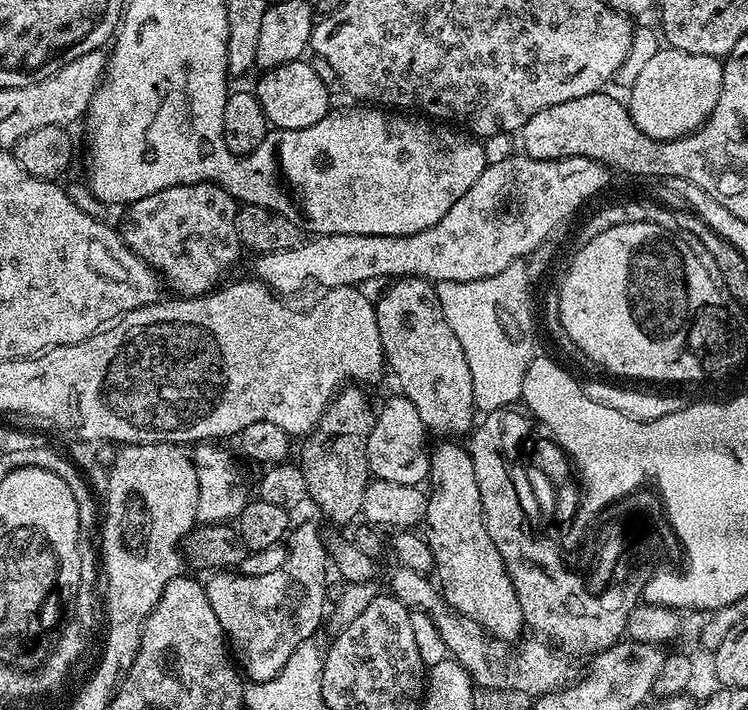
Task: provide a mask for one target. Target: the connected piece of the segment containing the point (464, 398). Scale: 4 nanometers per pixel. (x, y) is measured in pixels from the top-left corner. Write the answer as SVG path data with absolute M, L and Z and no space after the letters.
M405 276L393 279L388 285L389 288L381 294L380 300L375 301L378 334L382 338L387 371L396 375L396 380L400 383L399 391L403 396L410 398L410 402L418 406L418 414L422 418L425 429L433 437L467 437L478 416L478 409L474 402L474 382L470 378L470 365L466 363L462 342L458 342L454 330L450 330L450 322L446 322L446 314L442 314L442 302L438 302L436 284L416 276Z

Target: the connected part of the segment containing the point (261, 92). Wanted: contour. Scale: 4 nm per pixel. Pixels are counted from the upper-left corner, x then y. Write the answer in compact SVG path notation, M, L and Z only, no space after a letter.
M307 59L291 60L282 66L261 71L259 75L260 81L254 87L254 94L273 129L281 128L285 133L302 130L306 126L314 126L314 122L328 115L330 95Z

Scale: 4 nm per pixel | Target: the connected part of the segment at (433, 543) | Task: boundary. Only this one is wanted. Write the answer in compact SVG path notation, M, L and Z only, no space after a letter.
M463 443L437 444L440 445L431 449L428 458L432 489L429 487L426 492L428 505L424 515L424 524L428 528L426 539L433 552L435 579L452 611L473 620L491 639L519 641L520 631L526 628L522 606L518 606L518 594L510 582L502 554L498 554L494 542L490 542L490 534L486 534L482 498L474 479L474 462Z

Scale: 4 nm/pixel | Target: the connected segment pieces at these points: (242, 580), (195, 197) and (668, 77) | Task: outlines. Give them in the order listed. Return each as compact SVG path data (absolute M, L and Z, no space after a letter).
M304 520L300 525L293 527L290 532L290 541L286 548L287 555L284 557L282 566L278 570L270 570L270 574L258 574L257 576L246 576L236 570L220 570L212 576L209 580L206 580L206 587L208 590L208 597L210 598L210 607L214 609L214 614L218 617L218 622L222 626L227 643L230 645L231 651L234 653L234 660L237 665L242 669L243 675L247 677L249 681L263 681L274 678L282 670L286 661L290 659L292 653L296 647L299 646L304 640L313 639L317 635L315 633L320 628L320 619L325 619L326 616L326 604L324 608L324 567L329 567L330 557L326 551L325 541L320 541L320 532L316 529L316 524L312 520Z
M179 184L127 205L118 231L129 250L146 261L161 281L176 291L173 293L198 296L213 291L242 253L236 230L237 211L237 200L222 186Z
M662 46L653 60L640 71L634 86L627 93L628 113L632 115L634 126L642 134L655 140L676 140L679 136L689 136L707 120L718 102L718 94L722 94L722 74L724 66L719 56L706 54L686 54L686 50L678 50Z

